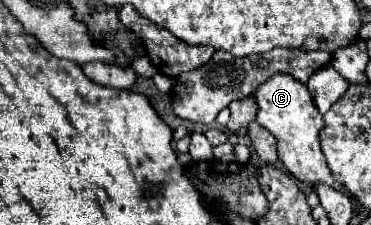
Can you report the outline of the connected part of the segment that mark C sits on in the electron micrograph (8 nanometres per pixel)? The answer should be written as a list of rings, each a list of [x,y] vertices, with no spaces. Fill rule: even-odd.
[[[277,72],[267,82],[263,82],[255,90],[253,96],[255,96],[257,106],[259,106],[259,112],[257,112],[255,120],[257,120],[259,126],[269,130],[277,138],[279,160],[285,164],[285,168],[295,178],[299,178],[299,180],[303,180],[307,184],[325,182],[325,184],[341,190],[343,194],[351,196],[345,188],[339,186],[339,182],[333,180],[333,176],[331,176],[331,172],[329,172],[329,168],[325,164],[325,156],[321,152],[321,142],[319,142],[319,130],[323,128],[323,116],[313,106],[313,98],[311,98],[307,86],[297,82],[289,74]]]

